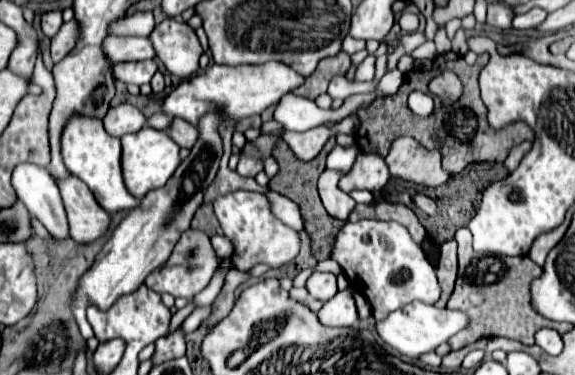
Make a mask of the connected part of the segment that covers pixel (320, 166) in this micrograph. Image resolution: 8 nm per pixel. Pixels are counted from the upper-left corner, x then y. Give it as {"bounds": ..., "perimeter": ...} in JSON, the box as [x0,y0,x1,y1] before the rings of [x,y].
{"bounds":[268,137,342,261],"perimeter":[[[335,137],[329,138],[326,145],[324,145],[324,149],[322,149],[322,153],[320,153],[314,161],[308,161],[308,163],[296,159],[284,141],[276,143],[276,145],[274,145],[274,151],[272,151],[274,159],[276,159],[278,165],[280,165],[280,171],[270,179],[270,185],[268,185],[268,187],[270,187],[272,191],[278,191],[280,195],[284,195],[284,197],[288,197],[288,199],[292,199],[294,203],[300,205],[302,217],[304,217],[304,221],[306,221],[306,233],[308,233],[310,239],[312,239],[312,253],[314,253],[314,257],[316,257],[318,261],[330,257],[330,251],[332,251],[332,247],[334,247],[334,239],[336,239],[336,235],[340,231],[339,227],[342,225],[341,222],[335,221],[334,217],[330,217],[330,215],[326,213],[326,209],[322,207],[320,195],[318,195],[318,177],[320,177],[320,173],[326,169],[326,157],[328,157],[328,153],[334,149],[335,145]]]}

